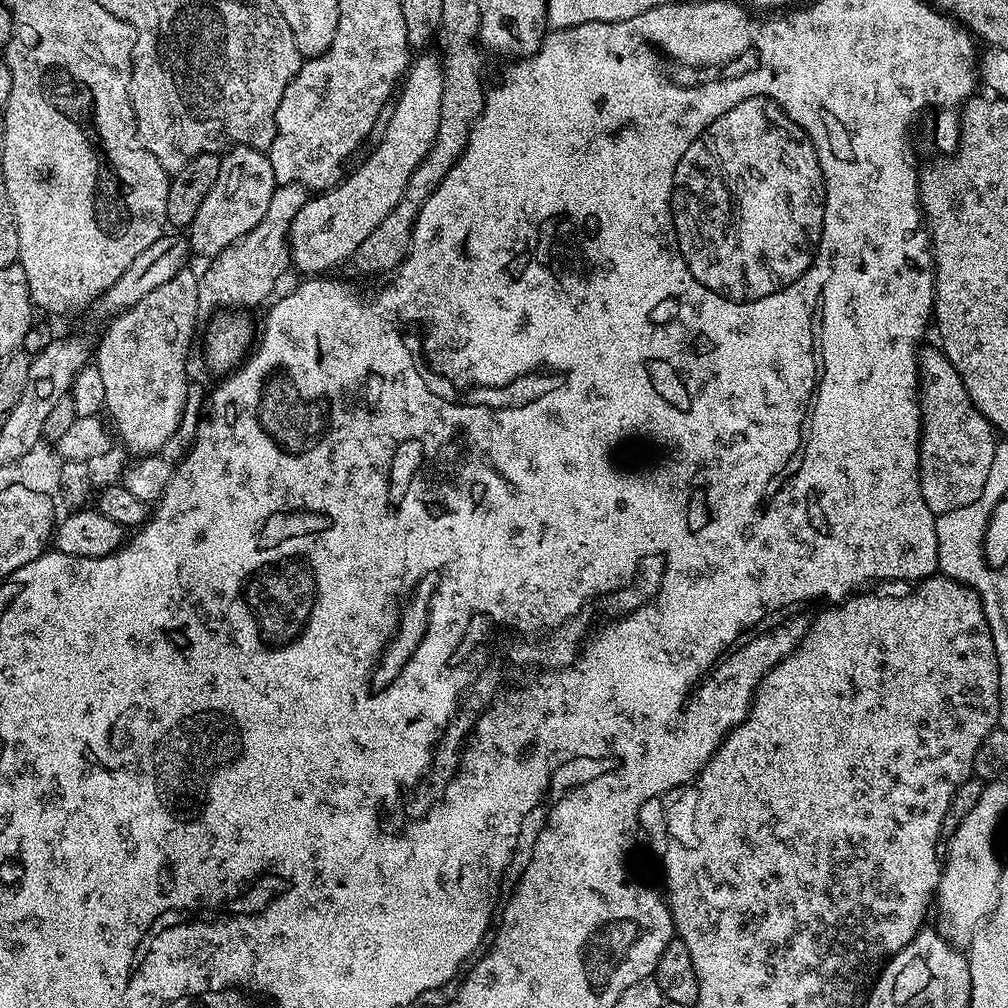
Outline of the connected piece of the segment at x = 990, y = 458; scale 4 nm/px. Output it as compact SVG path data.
M936 346L921 347L918 352L918 403L920 405L920 485L922 498L926 498L926 506L937 514L950 510L962 510L962 506L970 506L970 502L978 502L982 498L982 490L986 486L986 478L990 478L990 466L994 462L994 454L998 443L997 433L992 423L974 406L970 394L966 394L966 386L954 370L950 358Z

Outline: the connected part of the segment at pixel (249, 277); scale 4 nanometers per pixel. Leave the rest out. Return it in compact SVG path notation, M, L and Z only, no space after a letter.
M282 184L277 187L276 192L270 198L270 206L266 214L250 234L246 234L238 242L226 246L222 254L211 257L207 261L208 269L199 273L198 282L198 306L201 313L215 314L221 310L250 310L254 304L260 304L276 288L280 275L290 268L290 253L288 251L288 231L292 229L294 218L298 210L309 200L309 193L302 184Z

